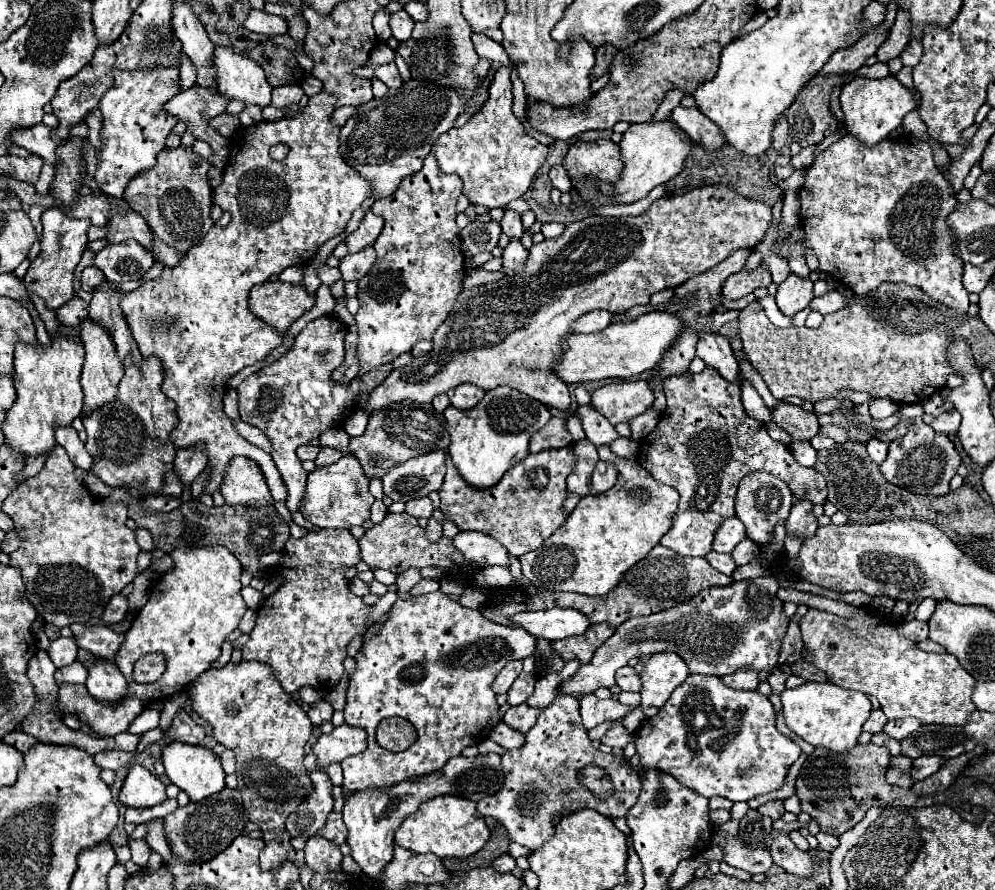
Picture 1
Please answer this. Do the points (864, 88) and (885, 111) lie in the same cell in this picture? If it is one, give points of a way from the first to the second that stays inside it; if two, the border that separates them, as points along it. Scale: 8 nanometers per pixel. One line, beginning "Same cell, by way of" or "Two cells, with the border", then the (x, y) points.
Same cell, by way of (872, 102)

